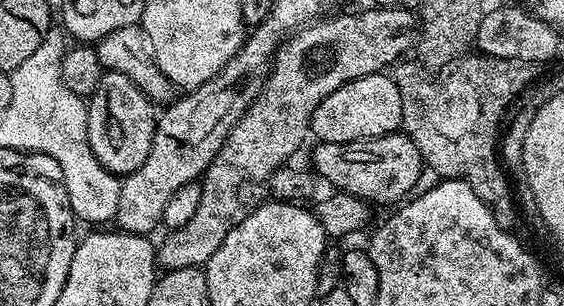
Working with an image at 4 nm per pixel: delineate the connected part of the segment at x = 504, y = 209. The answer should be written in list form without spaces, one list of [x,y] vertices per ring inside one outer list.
[[[476,56],[468,61],[462,57],[444,73],[448,74],[440,82],[434,82],[423,75],[424,67],[418,61],[407,61],[411,60],[400,61],[393,70],[395,83],[401,92],[402,133],[410,136],[413,144],[417,144],[417,152],[421,152],[427,168],[437,172],[440,179],[460,178],[462,182],[468,182],[473,192],[477,192],[477,196],[481,196],[483,203],[491,209],[497,224],[501,224],[501,228],[511,230],[515,216],[517,220],[517,206],[513,201],[512,183],[497,153],[500,141],[495,138],[495,126],[504,103],[531,77],[531,67],[520,65],[519,62],[491,61],[478,59]]]

